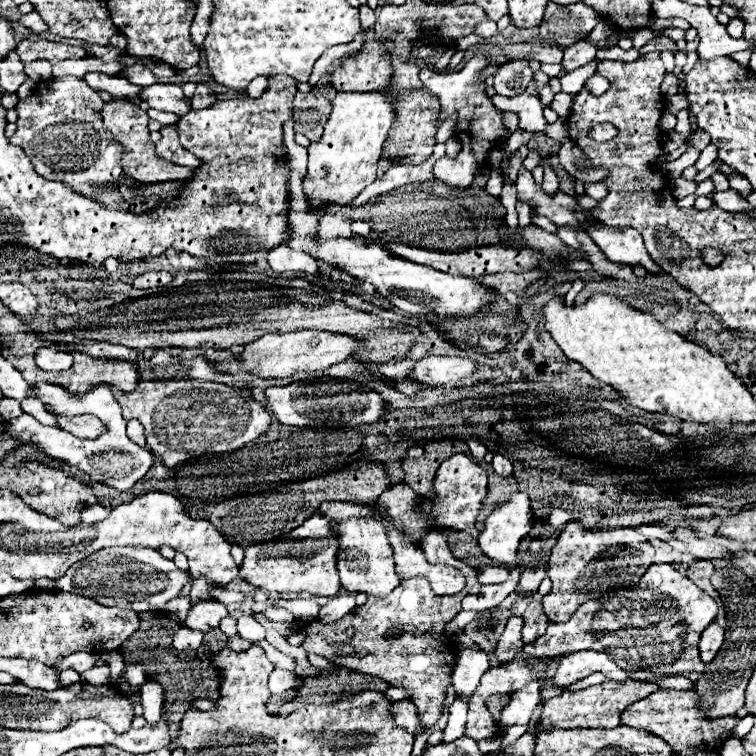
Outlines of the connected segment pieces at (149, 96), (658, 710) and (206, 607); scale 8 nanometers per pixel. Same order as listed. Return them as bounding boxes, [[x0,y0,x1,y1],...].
[[140,83,192,117],[622,689,740,755],[184,599,228,633]]

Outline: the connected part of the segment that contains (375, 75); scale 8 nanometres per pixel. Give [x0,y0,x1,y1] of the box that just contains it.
[332,27,392,91]

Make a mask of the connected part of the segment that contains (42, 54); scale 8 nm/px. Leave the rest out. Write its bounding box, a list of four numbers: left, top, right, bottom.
[16,39,86,63]

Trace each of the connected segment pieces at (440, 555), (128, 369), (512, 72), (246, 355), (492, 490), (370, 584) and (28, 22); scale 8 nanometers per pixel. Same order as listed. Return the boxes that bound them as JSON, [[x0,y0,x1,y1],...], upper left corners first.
[[422,529,456,567],[60,353,138,393],[494,59,532,97],[240,331,362,377],[478,463,516,519],[332,517,398,597],[20,11,44,33]]

